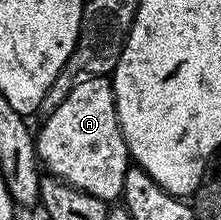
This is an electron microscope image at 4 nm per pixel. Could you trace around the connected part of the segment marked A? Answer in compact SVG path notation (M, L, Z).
M88 77L79 81L74 91L43 119L44 126L35 134L36 155L43 168L65 185L72 185L103 201L115 202L115 197L117 200L124 192L130 158L118 123L111 80Z

